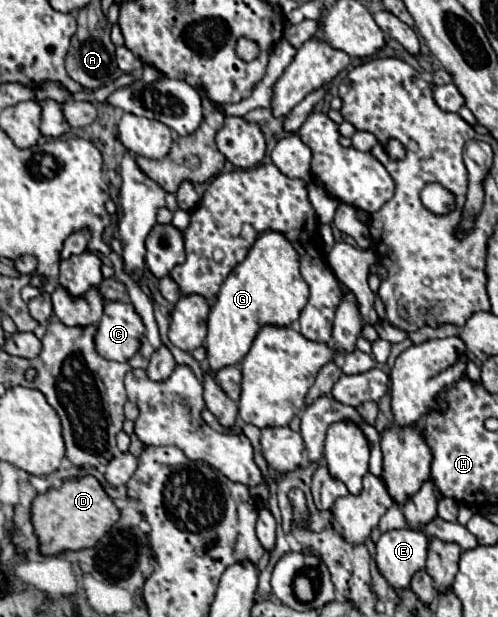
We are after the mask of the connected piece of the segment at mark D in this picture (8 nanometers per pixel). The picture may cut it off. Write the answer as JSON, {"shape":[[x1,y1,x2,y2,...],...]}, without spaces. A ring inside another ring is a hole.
{"shape":[[92,476,66,480,60,488,36,496,32,502,32,526,40,542,40,554,44,556,96,546,98,540,118,522,118,518,118,508]]}

